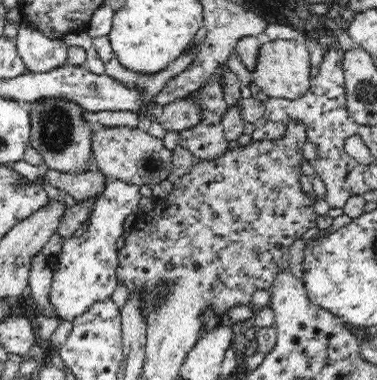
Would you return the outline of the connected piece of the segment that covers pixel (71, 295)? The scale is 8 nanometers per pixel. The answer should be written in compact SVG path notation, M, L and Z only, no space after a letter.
M110 180L103 193L95 199L93 211L81 237L65 240L61 254L50 260L53 281L49 289L49 300L62 320L73 321L95 303L110 299L117 287L118 268L117 240L123 236L124 221L128 215L138 211L140 186L118 180Z

